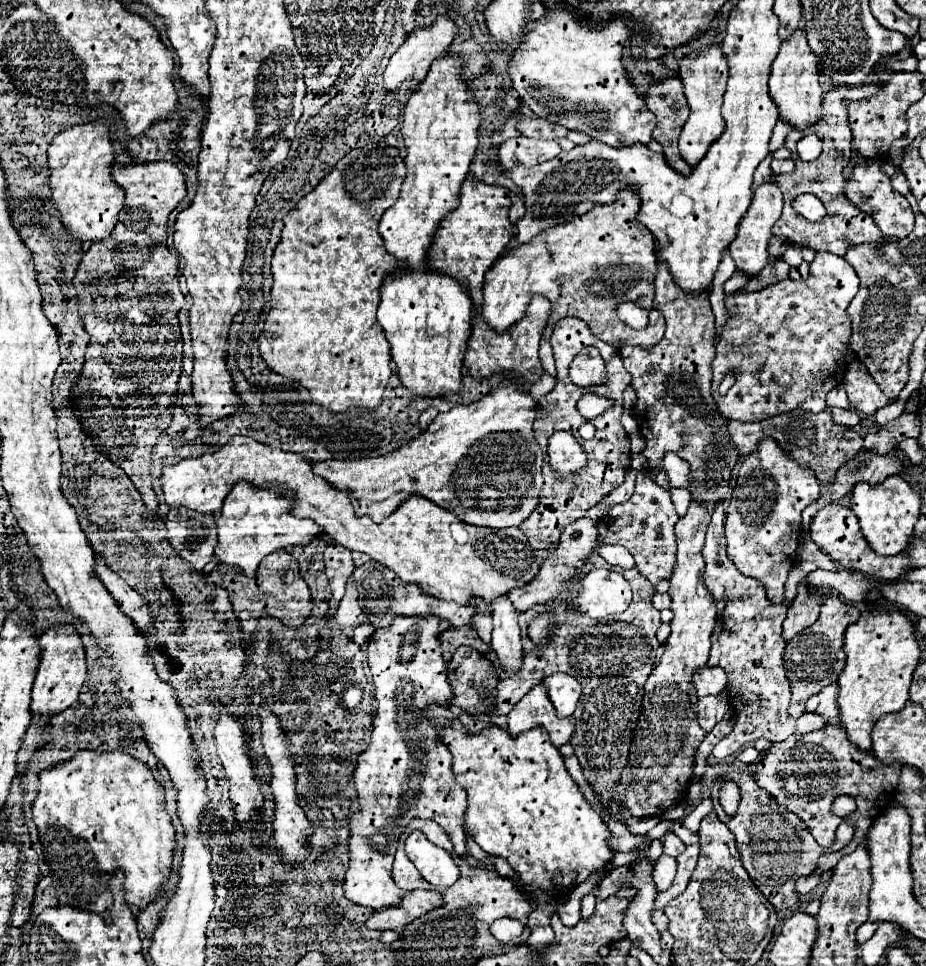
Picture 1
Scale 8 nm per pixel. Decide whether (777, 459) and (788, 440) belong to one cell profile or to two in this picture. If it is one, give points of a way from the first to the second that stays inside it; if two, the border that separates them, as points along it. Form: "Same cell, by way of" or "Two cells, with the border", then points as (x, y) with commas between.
Two cells, with the border (745, 457), (756, 451), (758, 445), (765, 438), (771, 437), (802, 467), (811, 469), (815, 473), (817, 480), (820, 480), (824, 487)

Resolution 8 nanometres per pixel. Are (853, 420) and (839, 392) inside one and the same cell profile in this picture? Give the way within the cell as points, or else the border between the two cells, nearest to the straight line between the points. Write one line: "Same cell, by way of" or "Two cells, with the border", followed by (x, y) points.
Two cells, with the border (829, 410), (831, 408), (836, 407), (844, 408), (845, 410), (854, 409)

